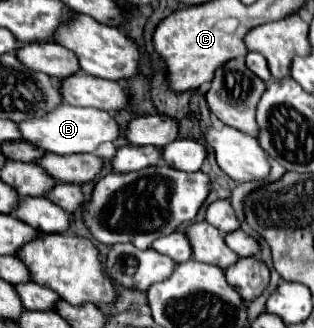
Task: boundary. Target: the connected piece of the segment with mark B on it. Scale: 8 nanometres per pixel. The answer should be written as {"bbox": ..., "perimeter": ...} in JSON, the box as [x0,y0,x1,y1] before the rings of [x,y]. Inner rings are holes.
{"bbox":[18,105,118,155],"perimeter":[[[58,105],[54,111],[42,115],[42,117],[32,117],[28,121],[18,123],[20,135],[24,141],[50,151],[58,155],[70,155],[70,153],[92,153],[100,143],[104,141],[114,141],[118,137],[118,125],[106,111],[98,109],[88,109],[88,107],[72,107],[72,105]]]}

